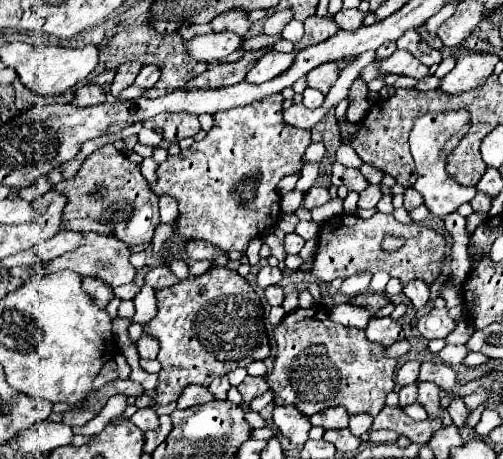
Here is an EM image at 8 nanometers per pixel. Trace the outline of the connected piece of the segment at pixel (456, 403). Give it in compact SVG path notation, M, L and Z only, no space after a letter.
M445 391L445 393L447 393L447 397L449 397L449 407L447 407L447 411L449 411L453 423L455 423L457 427L463 427L463 425L465 425L465 417L469 415L469 411L467 411L465 405L463 405L463 399L461 399L459 395L455 395L453 391Z

